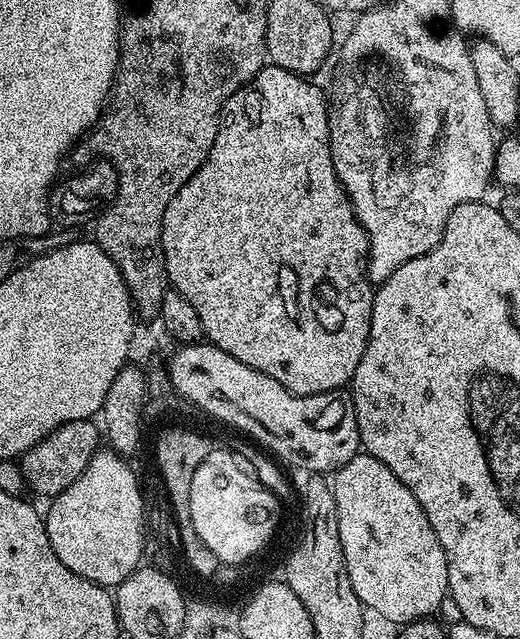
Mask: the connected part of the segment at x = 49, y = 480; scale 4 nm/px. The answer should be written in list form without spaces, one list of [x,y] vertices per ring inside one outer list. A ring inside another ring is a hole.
[[[92,420],[66,422],[46,434],[46,438],[42,438],[30,451],[19,457],[18,463],[25,485],[45,498],[62,494],[62,490],[66,490],[66,486],[73,484],[82,474],[82,470],[86,470],[90,458],[101,447],[102,432],[94,425]]]

